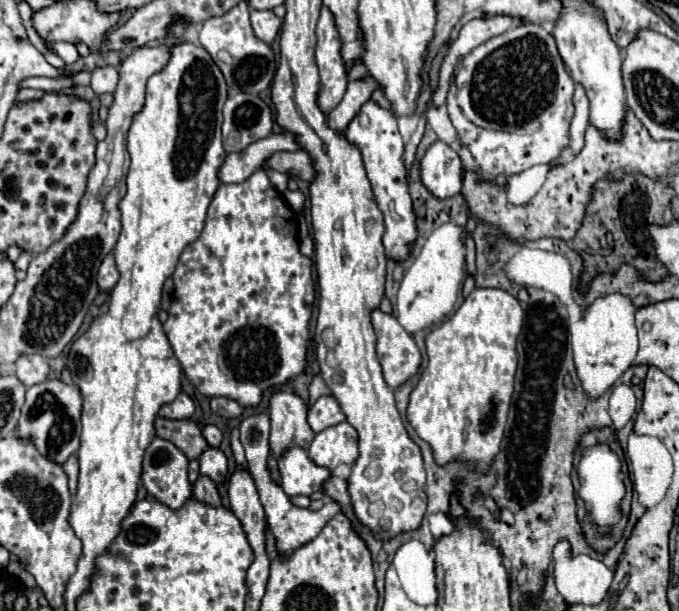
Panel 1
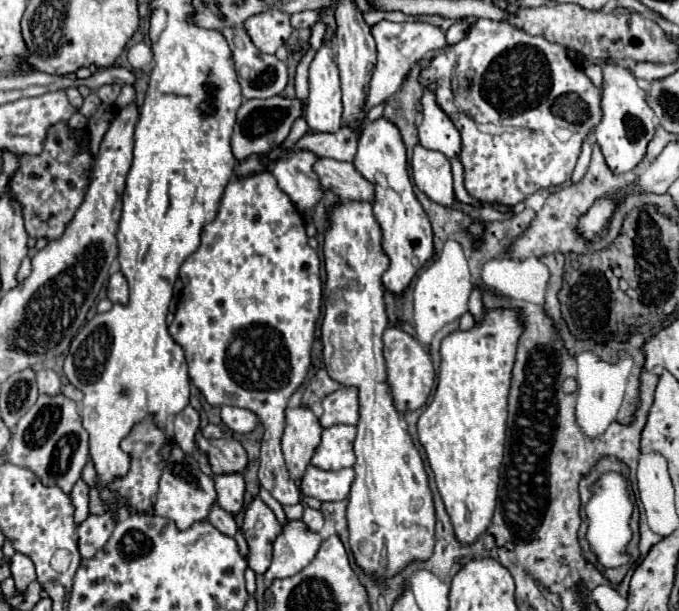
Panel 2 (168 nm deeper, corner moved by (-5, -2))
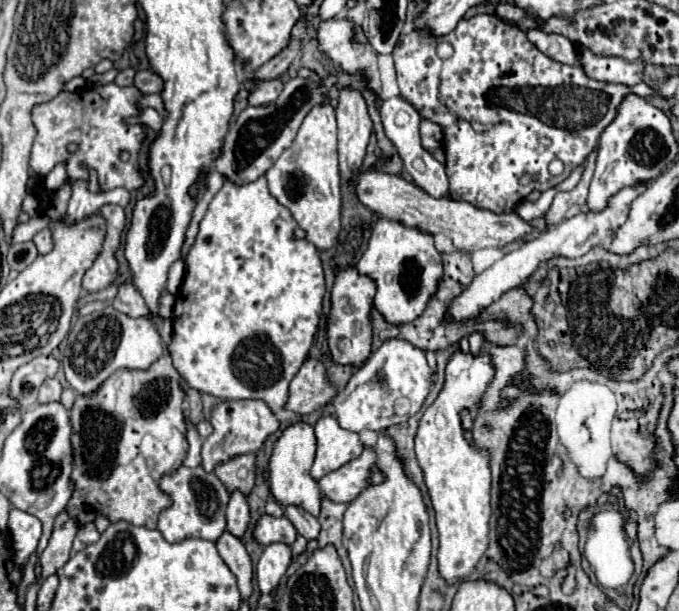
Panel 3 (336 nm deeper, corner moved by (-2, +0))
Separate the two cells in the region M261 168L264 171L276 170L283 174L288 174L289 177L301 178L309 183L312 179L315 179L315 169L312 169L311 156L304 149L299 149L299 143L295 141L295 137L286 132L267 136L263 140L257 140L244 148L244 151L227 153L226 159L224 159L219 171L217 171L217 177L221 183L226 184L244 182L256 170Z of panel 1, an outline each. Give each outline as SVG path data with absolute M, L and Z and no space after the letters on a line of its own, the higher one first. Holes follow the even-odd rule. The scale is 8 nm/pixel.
M281 132L267 136L263 140L257 140L248 145L244 151L227 153L226 159L217 171L218 180L226 184L244 182L256 170L263 167L263 163L269 156L280 151L298 149L299 143L295 141L291 133Z
M304 149L276 152L275 155L267 158L262 168L264 171L276 170L288 174L289 177L301 178L309 183L315 179L315 169L312 169L311 156Z

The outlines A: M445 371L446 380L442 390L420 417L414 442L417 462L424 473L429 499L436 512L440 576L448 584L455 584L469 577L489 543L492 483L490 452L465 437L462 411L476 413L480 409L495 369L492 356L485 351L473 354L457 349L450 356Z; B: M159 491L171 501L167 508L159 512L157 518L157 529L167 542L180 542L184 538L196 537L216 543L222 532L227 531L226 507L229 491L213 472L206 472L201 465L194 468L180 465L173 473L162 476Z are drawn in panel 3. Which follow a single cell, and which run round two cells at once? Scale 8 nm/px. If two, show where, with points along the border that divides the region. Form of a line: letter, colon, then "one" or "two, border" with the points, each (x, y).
A: one
B: one

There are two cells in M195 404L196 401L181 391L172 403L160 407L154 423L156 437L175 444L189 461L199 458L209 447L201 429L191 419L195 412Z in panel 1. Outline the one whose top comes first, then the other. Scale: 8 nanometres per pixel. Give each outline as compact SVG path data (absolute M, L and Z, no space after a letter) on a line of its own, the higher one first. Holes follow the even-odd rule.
M181 391L172 403L163 404L163 407L160 407L157 417L172 420L191 418L195 412L195 404L196 401L192 400L186 392Z
M161 417L155 418L154 429L156 437L168 440L184 452L189 461L199 458L207 451L209 444L201 429L191 418L172 420Z

